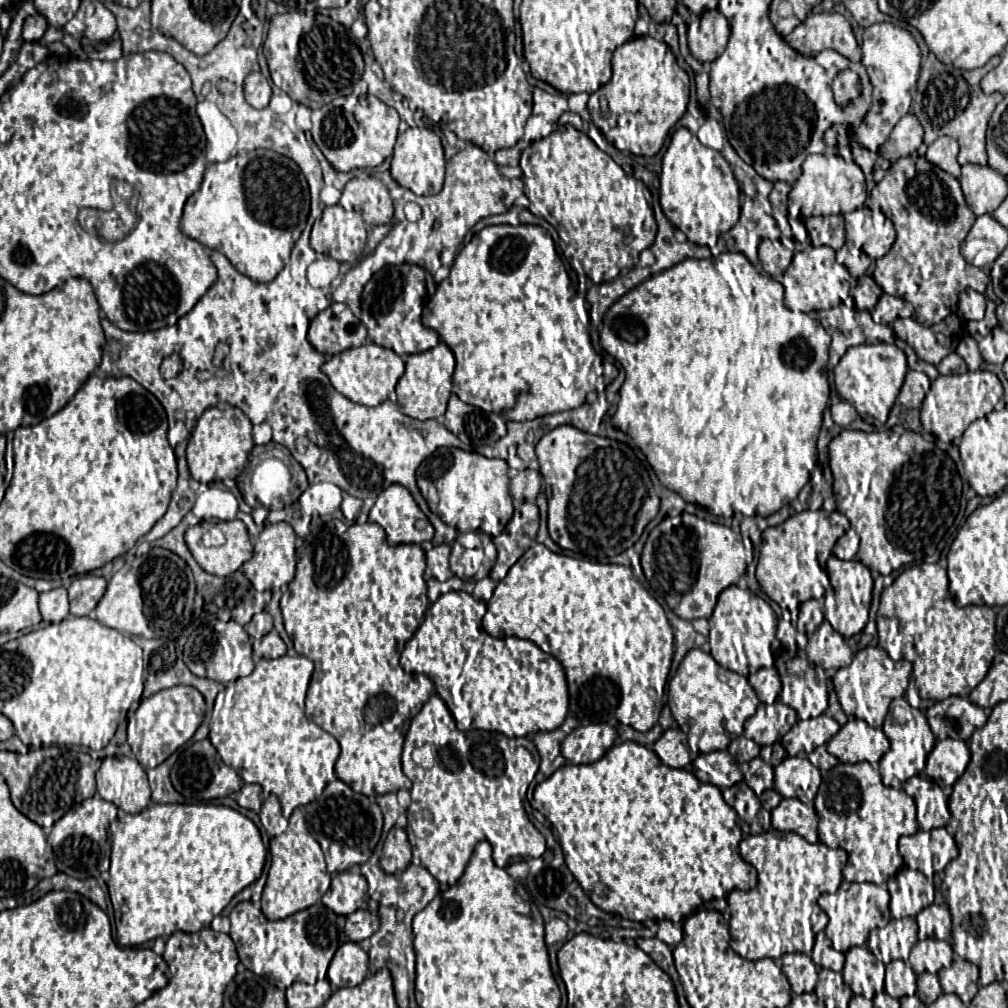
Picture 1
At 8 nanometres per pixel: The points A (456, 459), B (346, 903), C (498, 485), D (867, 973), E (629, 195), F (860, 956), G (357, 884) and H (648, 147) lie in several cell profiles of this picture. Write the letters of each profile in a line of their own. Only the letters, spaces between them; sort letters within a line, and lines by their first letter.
A C
B G
D F
E
H

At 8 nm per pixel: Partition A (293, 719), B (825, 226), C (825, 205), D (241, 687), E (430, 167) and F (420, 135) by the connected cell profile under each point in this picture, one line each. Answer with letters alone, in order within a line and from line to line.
A D
B
C
E F

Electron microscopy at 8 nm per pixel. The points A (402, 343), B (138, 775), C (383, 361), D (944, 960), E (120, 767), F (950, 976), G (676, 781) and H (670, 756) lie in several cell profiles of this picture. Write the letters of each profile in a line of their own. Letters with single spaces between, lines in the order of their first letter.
A
B E
C
D
F
G
H

